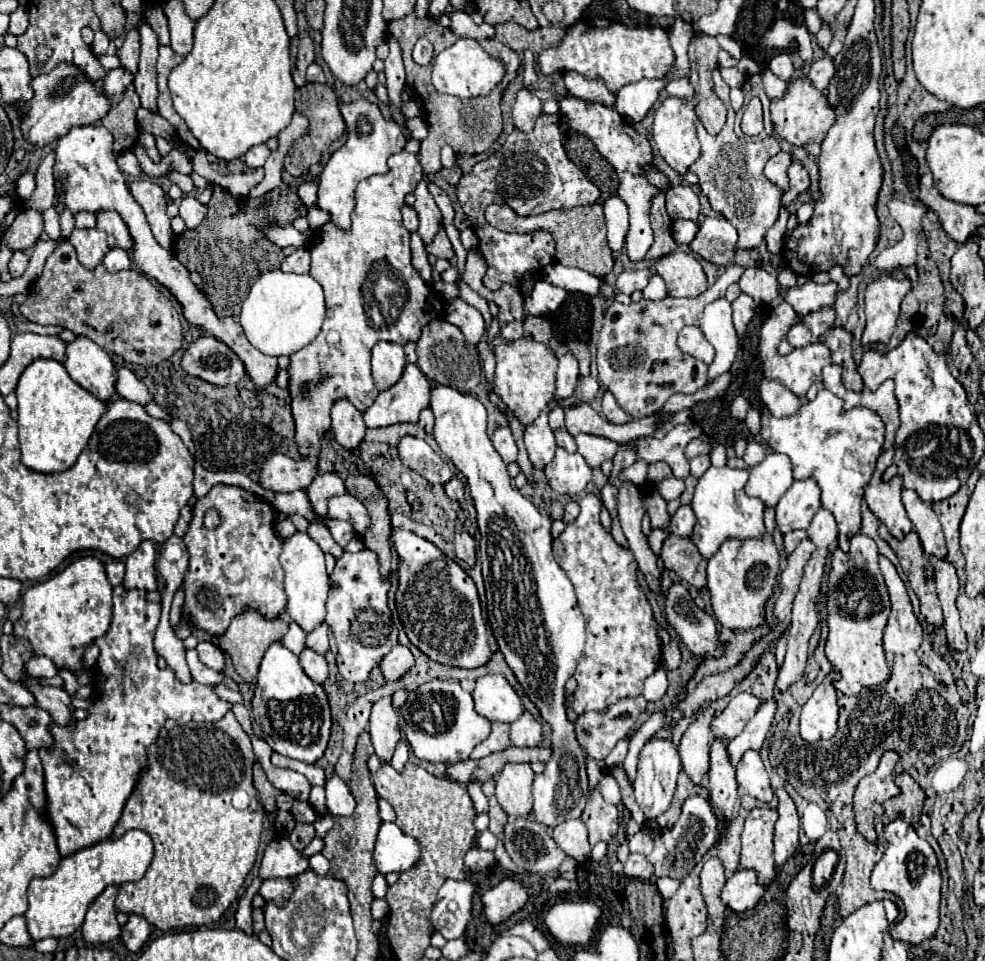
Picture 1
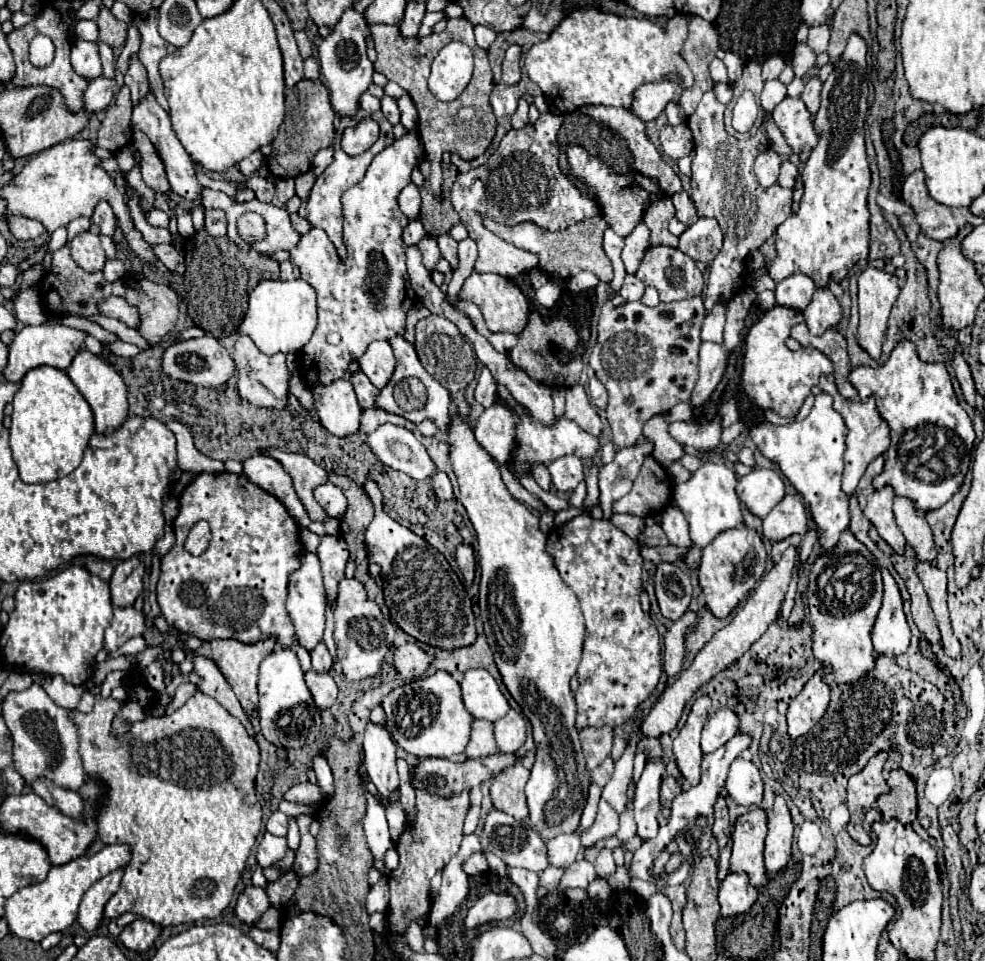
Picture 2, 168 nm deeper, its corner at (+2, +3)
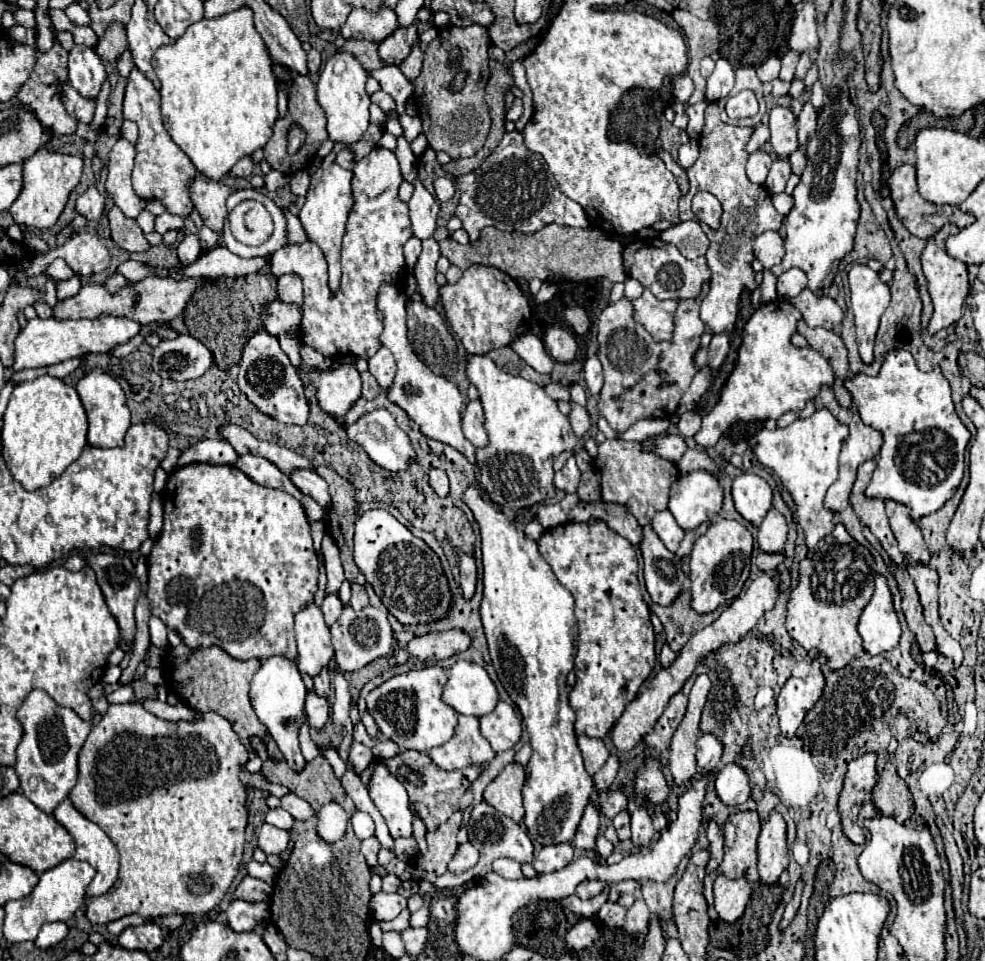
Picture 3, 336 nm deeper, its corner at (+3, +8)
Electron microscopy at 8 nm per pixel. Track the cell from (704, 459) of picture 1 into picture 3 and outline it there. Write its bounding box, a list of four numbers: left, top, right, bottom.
[642,435,688,463]

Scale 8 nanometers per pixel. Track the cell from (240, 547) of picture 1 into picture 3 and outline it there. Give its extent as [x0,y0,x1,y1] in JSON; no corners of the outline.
[148,463,318,659]

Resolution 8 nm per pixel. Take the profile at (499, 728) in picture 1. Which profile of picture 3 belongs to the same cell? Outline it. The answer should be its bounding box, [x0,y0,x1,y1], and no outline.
[428,715,494,769]

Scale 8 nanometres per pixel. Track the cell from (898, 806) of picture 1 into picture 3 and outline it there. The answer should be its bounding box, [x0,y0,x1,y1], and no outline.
[872,763,914,823]

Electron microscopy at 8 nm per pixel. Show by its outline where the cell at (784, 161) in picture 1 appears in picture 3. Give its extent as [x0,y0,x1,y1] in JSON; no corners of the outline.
[746,149,774,185]

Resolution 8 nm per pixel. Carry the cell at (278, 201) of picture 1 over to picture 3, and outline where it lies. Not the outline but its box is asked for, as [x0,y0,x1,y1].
[184,271,278,369]

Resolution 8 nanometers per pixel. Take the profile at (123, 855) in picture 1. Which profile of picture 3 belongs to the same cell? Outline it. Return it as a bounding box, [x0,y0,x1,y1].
[4,859,96,943]

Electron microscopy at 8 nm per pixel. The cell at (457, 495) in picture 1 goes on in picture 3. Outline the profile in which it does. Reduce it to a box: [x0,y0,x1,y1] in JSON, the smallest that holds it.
[430,469,448,497]

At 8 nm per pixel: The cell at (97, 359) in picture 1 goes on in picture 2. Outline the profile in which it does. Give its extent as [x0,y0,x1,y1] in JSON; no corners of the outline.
[67,350,129,434]

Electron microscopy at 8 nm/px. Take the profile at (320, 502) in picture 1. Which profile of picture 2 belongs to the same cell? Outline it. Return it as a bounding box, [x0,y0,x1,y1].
[263,450,329,522]

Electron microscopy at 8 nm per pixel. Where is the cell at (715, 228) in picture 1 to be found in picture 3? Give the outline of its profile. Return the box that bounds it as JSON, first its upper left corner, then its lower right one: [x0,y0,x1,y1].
[660,219,710,259]

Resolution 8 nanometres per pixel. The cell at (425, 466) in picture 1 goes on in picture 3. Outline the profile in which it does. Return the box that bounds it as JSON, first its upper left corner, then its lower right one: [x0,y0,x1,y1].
[346,409,416,471]

